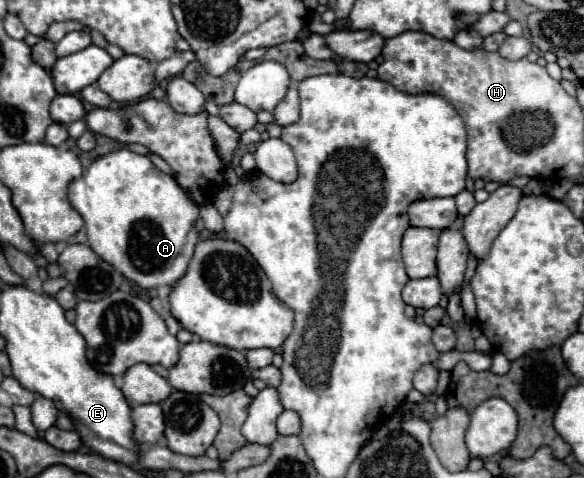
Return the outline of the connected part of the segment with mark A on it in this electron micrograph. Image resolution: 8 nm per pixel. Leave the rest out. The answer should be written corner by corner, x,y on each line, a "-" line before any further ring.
123,147
97,157
85,169
85,173
69,185
69,203
85,221
89,247
139,287
151,289
159,285
173,285
183,277
200,239
195,226
199,205
185,193
185,189
179,187
171,175
161,173
147,155
139,155

